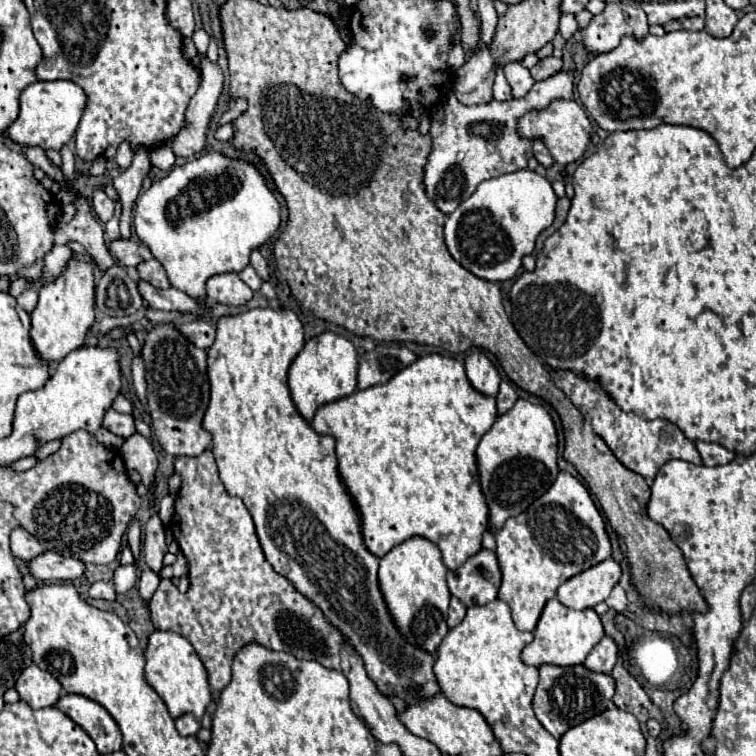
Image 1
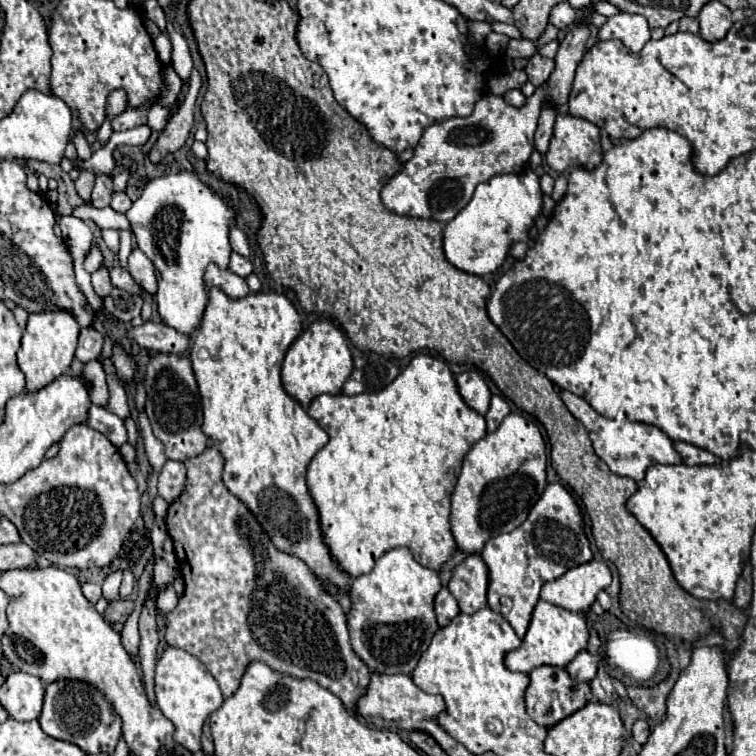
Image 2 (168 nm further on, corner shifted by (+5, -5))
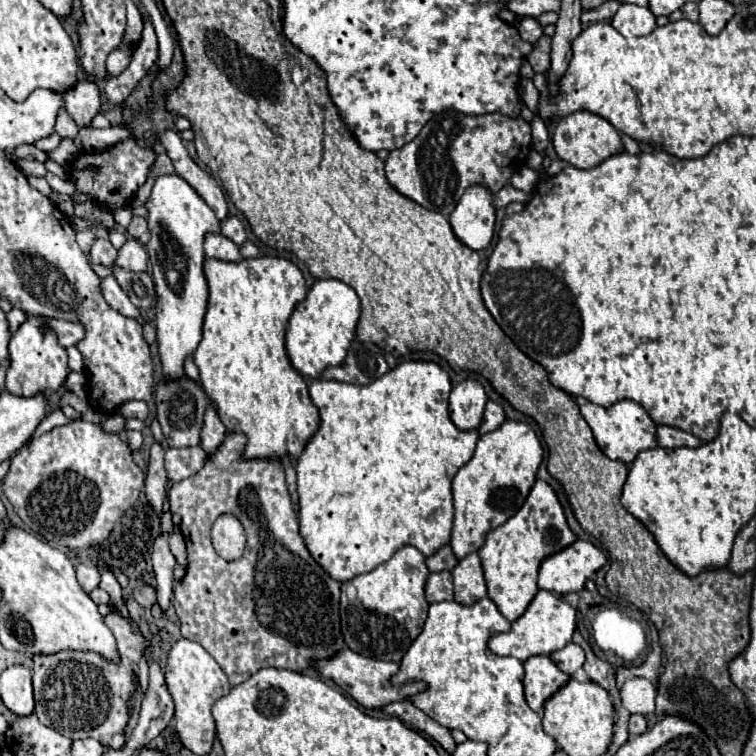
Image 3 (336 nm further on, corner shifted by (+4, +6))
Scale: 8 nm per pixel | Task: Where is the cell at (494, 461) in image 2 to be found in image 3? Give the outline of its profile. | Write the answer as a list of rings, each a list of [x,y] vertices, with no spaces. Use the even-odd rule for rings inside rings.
[[[505,419],[495,431],[485,433],[477,441],[477,449],[453,479],[453,533],[451,547],[459,559],[477,551],[485,535],[513,517],[525,503],[543,461],[543,447],[535,431],[525,421]]]

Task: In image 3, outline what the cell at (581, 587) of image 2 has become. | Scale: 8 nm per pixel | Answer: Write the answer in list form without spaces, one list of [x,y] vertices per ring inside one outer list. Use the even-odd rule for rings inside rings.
[[[577,539],[567,549],[547,557],[539,569],[539,589],[559,595],[577,593],[585,587],[593,573],[607,563],[607,557],[589,541]]]

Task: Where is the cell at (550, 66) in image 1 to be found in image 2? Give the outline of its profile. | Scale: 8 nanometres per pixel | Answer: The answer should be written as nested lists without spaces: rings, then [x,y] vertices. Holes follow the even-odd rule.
[[[534,54],[532,58],[530,58],[530,62],[526,64],[526,74],[528,74],[528,80],[534,84],[534,86],[542,86],[546,80],[548,80],[548,76],[552,74],[552,70],[554,70],[554,60],[550,60],[550,58],[544,58],[544,56],[540,56],[540,54]]]

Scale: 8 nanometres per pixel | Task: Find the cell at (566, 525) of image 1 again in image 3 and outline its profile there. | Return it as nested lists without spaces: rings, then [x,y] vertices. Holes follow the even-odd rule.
[[[537,479],[523,507],[503,525],[491,529],[485,535],[483,547],[479,549],[479,557],[487,581],[487,597],[497,605],[497,609],[509,621],[517,621],[533,601],[535,593],[539,591],[537,589],[539,565],[549,555],[567,549],[575,541],[577,537],[565,519],[555,489],[547,481]]]

